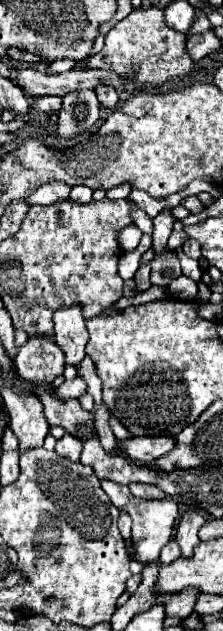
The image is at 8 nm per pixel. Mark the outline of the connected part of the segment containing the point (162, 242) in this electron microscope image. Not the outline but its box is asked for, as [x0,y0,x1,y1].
[152,210,176,256]

